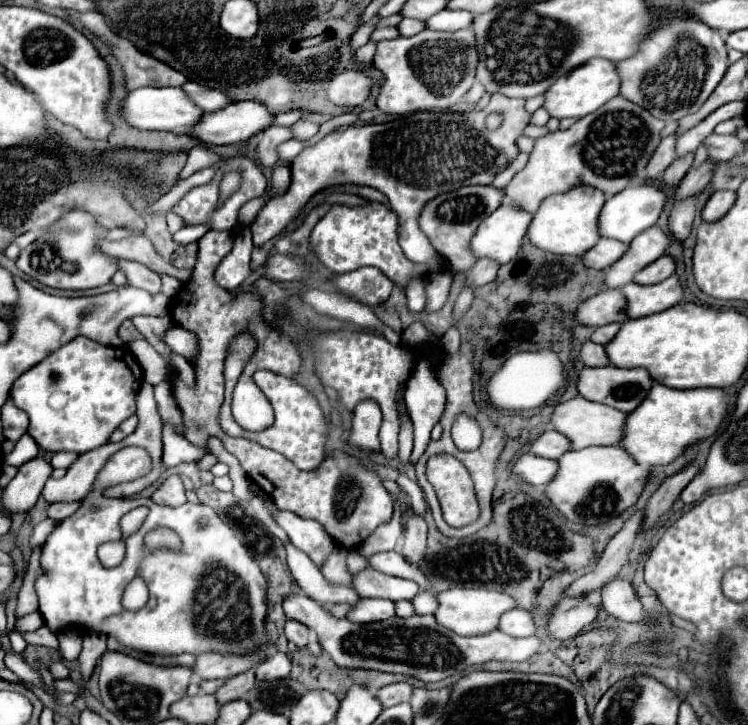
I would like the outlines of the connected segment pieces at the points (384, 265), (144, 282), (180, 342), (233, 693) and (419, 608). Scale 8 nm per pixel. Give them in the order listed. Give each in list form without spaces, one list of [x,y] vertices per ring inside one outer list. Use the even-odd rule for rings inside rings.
[[[331,204],[329,212],[317,222],[311,232],[311,250],[319,262],[333,274],[351,272],[363,266],[379,268],[395,284],[407,284],[411,276],[421,276],[425,270],[405,258],[397,244],[397,214],[383,204],[367,204],[353,208],[347,204]]]
[[[117,260],[117,262],[119,262],[119,270],[125,272],[129,286],[147,290],[149,294],[161,292],[159,276],[153,270],[149,270],[145,264],[139,264],[139,262],[133,262],[133,260]]]
[[[174,325],[165,336],[171,336],[175,342],[173,344],[169,344],[169,348],[171,350],[181,350],[181,352],[175,352],[175,354],[181,354],[183,358],[187,358],[187,360],[193,360],[193,356],[195,356],[195,352],[197,352],[197,336],[195,336],[195,332],[191,332],[191,330],[183,330],[181,326]]]
[[[247,670],[243,674],[237,674],[233,678],[229,678],[217,692],[215,692],[215,698],[219,704],[223,702],[231,702],[231,700],[237,700],[237,698],[245,698],[247,690],[251,690],[251,686],[255,684],[255,674],[253,670]]]
[[[421,590],[421,592],[411,600],[411,604],[413,604],[413,608],[415,608],[417,614],[433,614],[433,612],[435,612],[435,606],[437,606],[435,594],[425,592],[425,590]]]

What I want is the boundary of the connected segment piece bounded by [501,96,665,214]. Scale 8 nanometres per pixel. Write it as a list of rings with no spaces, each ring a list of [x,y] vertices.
[[[615,96],[595,114],[587,114],[577,120],[569,130],[549,132],[537,140],[527,166],[513,176],[513,180],[503,188],[505,196],[501,204],[511,204],[525,212],[535,212],[543,198],[559,192],[567,192],[573,186],[587,184],[601,190],[605,196],[613,196],[619,190],[641,184],[643,170],[661,142],[659,132],[663,122],[653,118],[641,106],[627,102],[621,96]]]

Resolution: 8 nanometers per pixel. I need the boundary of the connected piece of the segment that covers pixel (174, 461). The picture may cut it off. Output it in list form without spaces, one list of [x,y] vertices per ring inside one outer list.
[[[163,426],[163,466],[173,468],[181,462],[197,462],[207,454],[205,448],[191,444],[187,438],[179,438],[179,434],[171,434],[167,426]]]

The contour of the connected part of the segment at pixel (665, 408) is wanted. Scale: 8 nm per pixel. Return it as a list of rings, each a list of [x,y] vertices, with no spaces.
[[[655,382],[645,400],[627,414],[619,446],[627,450],[627,454],[635,458],[637,464],[669,464],[679,454],[683,454],[689,444],[715,434],[725,408],[727,402],[723,390],[675,390]]]

